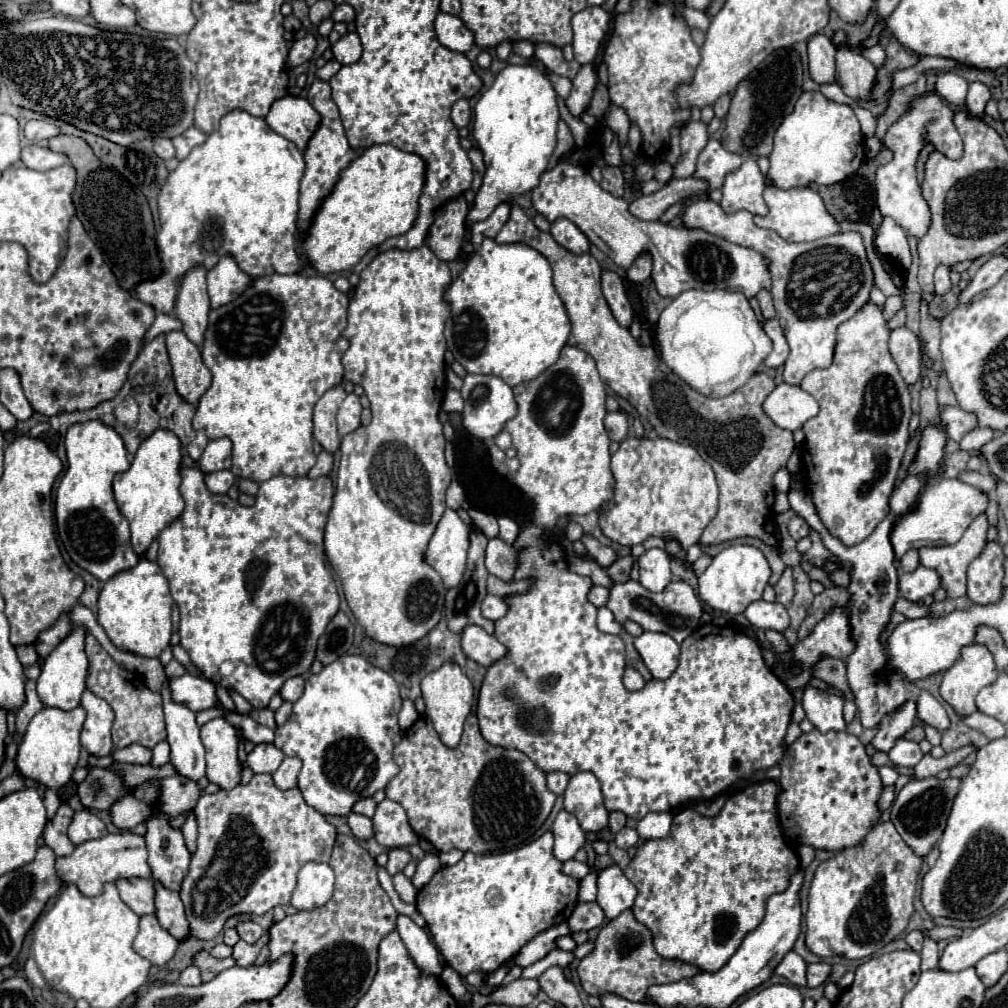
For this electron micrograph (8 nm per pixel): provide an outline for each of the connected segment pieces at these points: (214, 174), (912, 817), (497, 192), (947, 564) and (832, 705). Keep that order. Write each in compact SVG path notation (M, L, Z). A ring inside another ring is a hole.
M243 109L229 111L221 119L221 127L211 133L203 145L195 147L173 173L169 173L169 179L159 193L161 229L157 231L155 241L165 273L155 281L137 285L137 297L161 313L171 313L183 273L195 265L205 265L211 269L223 255L231 255L251 277L297 273L301 269L301 257L295 251L295 231L299 211L299 181L303 171L303 153L291 141L275 133L265 119L253 117Z
M927 777L927 779L913 779L909 781L895 797L891 805L891 823L895 825L897 833L903 837L903 841L919 855L925 857L933 845L939 841L943 835L943 829L947 825L947 817L957 793L961 779L947 777L947 779L937 779L937 777Z
M533 59L527 65L507 65L497 75L493 87L487 89L481 95L481 99L477 101L477 105L473 109L473 115L475 115L473 135L475 135L475 141L481 149L481 153L483 153L487 171L485 171L483 185L481 185L479 193L475 195L475 205L469 209L467 225L487 219L499 203L505 203L511 197L531 191L539 185L539 177L547 169L547 163L549 163L553 149L557 145L557 123L559 123L557 93L555 93L545 71L547 71L547 67L537 59Z
M977 515L967 531L963 533L961 541L947 547L921 547L919 559L923 567L935 569L941 577L941 587L945 589L947 597L961 597L965 595L967 583L967 567L969 563L983 551L987 545L987 515Z
M807 687L803 695L803 709L807 713L807 719L813 723L813 727L819 729L821 733L827 733L831 729L845 731L841 697L835 697L815 687Z

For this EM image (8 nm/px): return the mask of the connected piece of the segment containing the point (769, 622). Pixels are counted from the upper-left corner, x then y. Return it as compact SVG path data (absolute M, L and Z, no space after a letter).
M755 601L745 609L745 617L751 625L757 629L775 629L785 631L789 627L789 613L781 603L767 603L767 601Z

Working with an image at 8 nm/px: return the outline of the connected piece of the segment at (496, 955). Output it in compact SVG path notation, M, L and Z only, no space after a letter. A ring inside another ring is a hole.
M547 831L539 839L515 851L497 855L477 855L467 851L457 865L441 867L419 891L417 909L425 917L433 941L449 967L453 967L461 977L471 971L487 975L513 959L537 933L565 923L577 905L577 893L579 879L563 873L563 863L553 857L553 833Z

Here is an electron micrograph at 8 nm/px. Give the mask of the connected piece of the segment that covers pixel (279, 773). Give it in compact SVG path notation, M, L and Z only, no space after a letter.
M285 757L279 769L273 773L273 781L279 789L293 789L297 787L297 775L301 769L299 757Z

